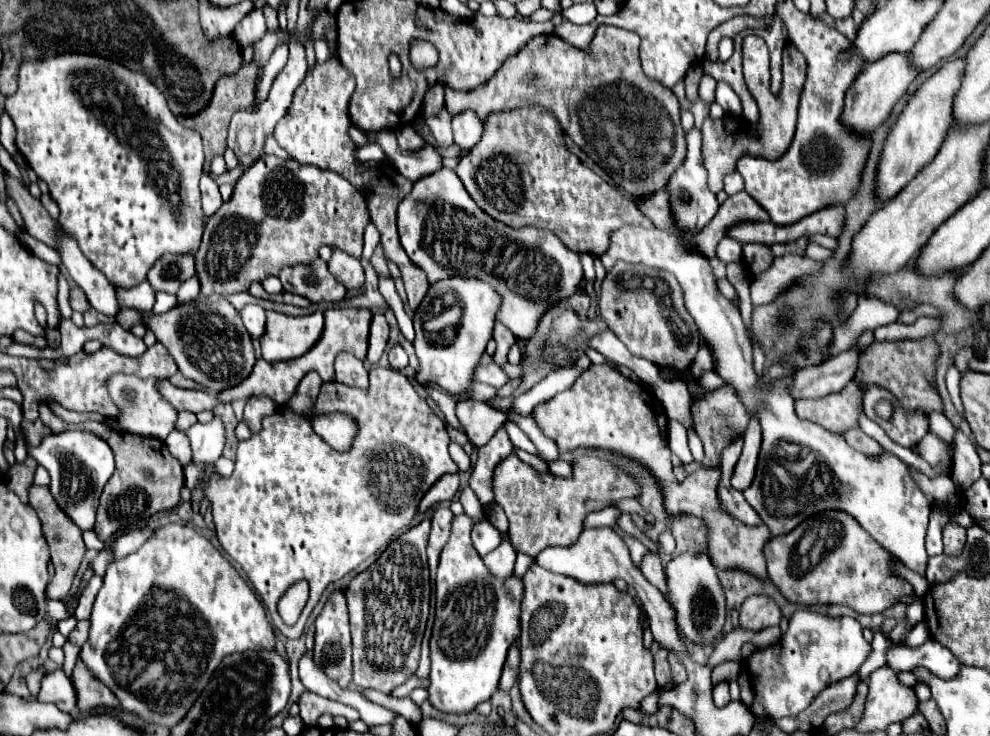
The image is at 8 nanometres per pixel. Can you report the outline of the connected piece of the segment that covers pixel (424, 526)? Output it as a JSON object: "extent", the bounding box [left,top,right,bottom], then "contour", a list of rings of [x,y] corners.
{"extent":[345,518,431,694],"contour":[[[425,518],[415,528],[407,530],[401,538],[389,544],[389,548],[377,558],[373,566],[365,572],[355,576],[345,590],[349,614],[351,614],[351,638],[353,638],[353,684],[357,688],[375,688],[379,692],[389,694],[395,686],[401,686],[411,674],[415,674],[419,666],[421,654],[421,640],[427,626],[429,616],[429,568],[427,568],[427,536],[429,536],[431,522]]]}

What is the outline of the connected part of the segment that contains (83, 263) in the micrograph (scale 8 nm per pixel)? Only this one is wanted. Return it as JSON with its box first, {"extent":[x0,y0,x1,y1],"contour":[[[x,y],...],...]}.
{"extent":[59,232,119,316],"contour":[[[61,232],[59,254],[63,258],[65,270],[77,282],[77,286],[81,286],[81,290],[85,292],[91,308],[105,314],[105,316],[115,316],[119,312],[119,302],[117,302],[117,296],[115,296],[115,288],[83,256],[83,252],[79,252],[79,246],[75,244],[75,240],[71,240],[65,232]]]}

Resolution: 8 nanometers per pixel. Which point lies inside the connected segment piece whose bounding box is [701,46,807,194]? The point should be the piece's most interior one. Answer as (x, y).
(724, 140)

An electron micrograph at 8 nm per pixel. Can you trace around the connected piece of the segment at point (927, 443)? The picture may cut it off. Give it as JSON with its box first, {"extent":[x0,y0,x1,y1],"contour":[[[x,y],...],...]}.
{"extent":[917,430,951,468],"contour":[[[931,430],[917,444],[917,452],[923,460],[929,462],[929,466],[947,468],[951,462],[951,446],[947,442],[943,442],[939,436],[935,436]]]}

